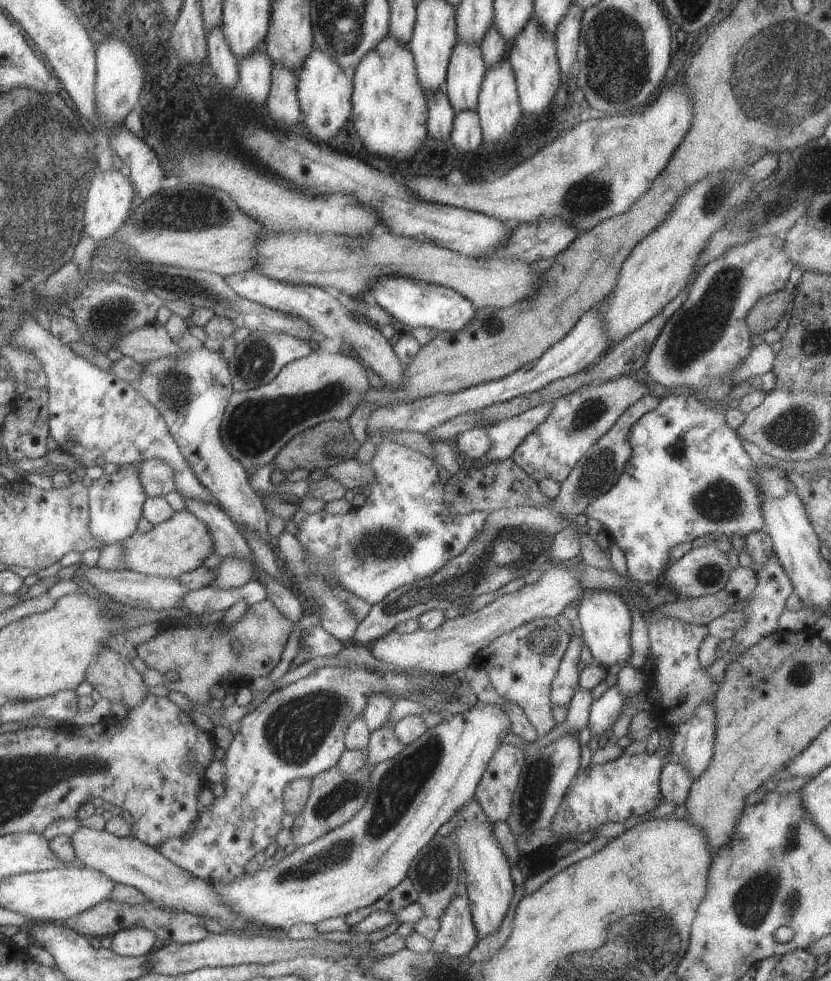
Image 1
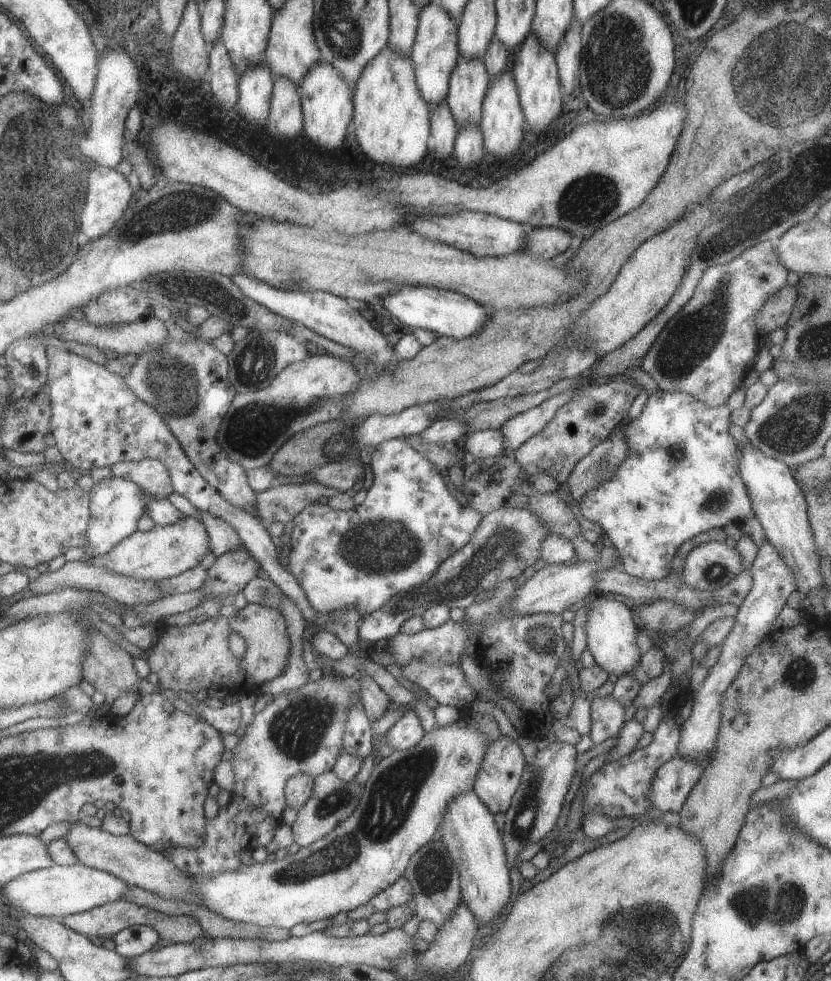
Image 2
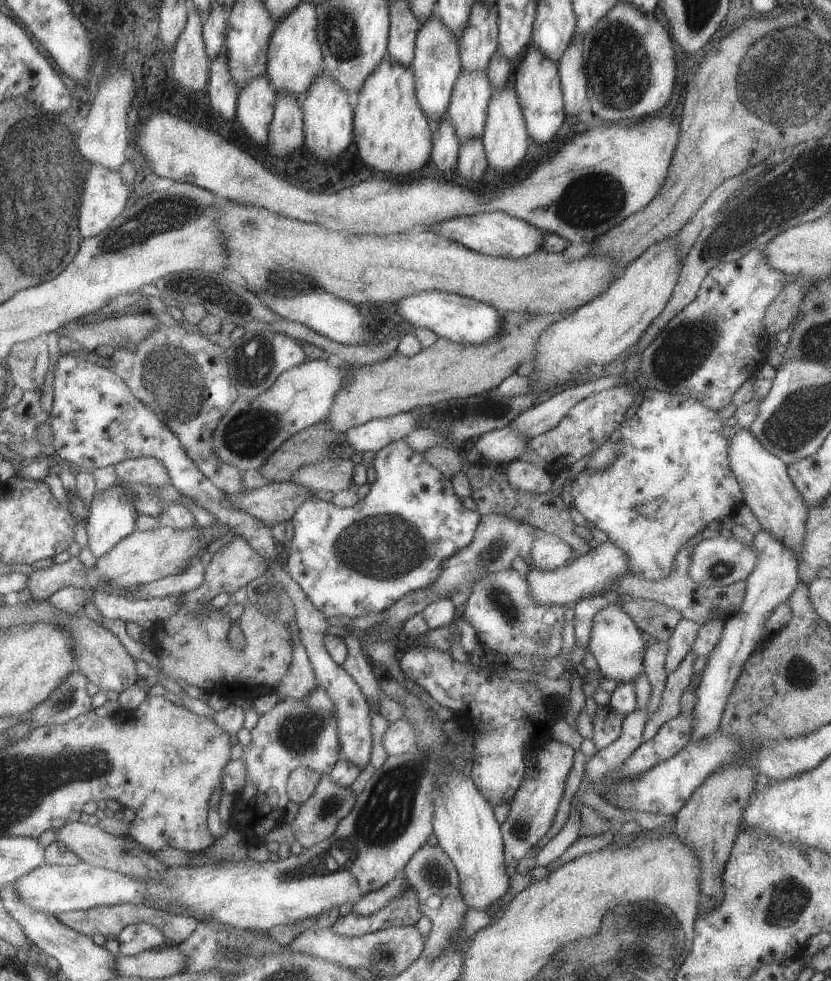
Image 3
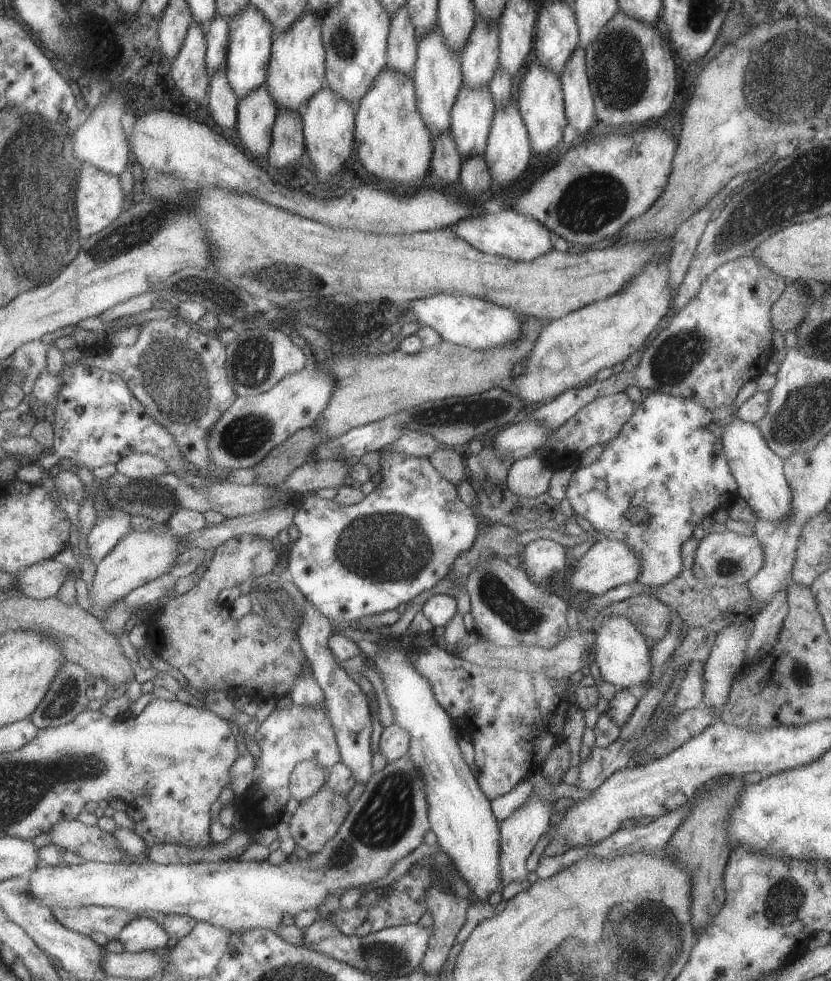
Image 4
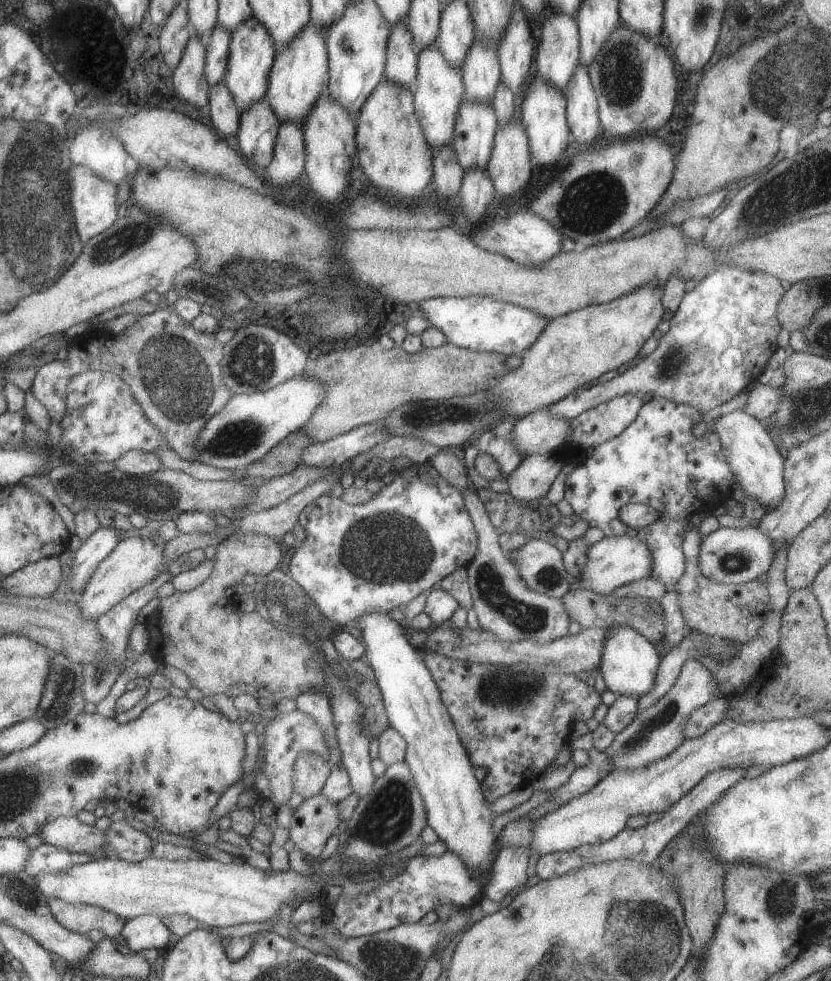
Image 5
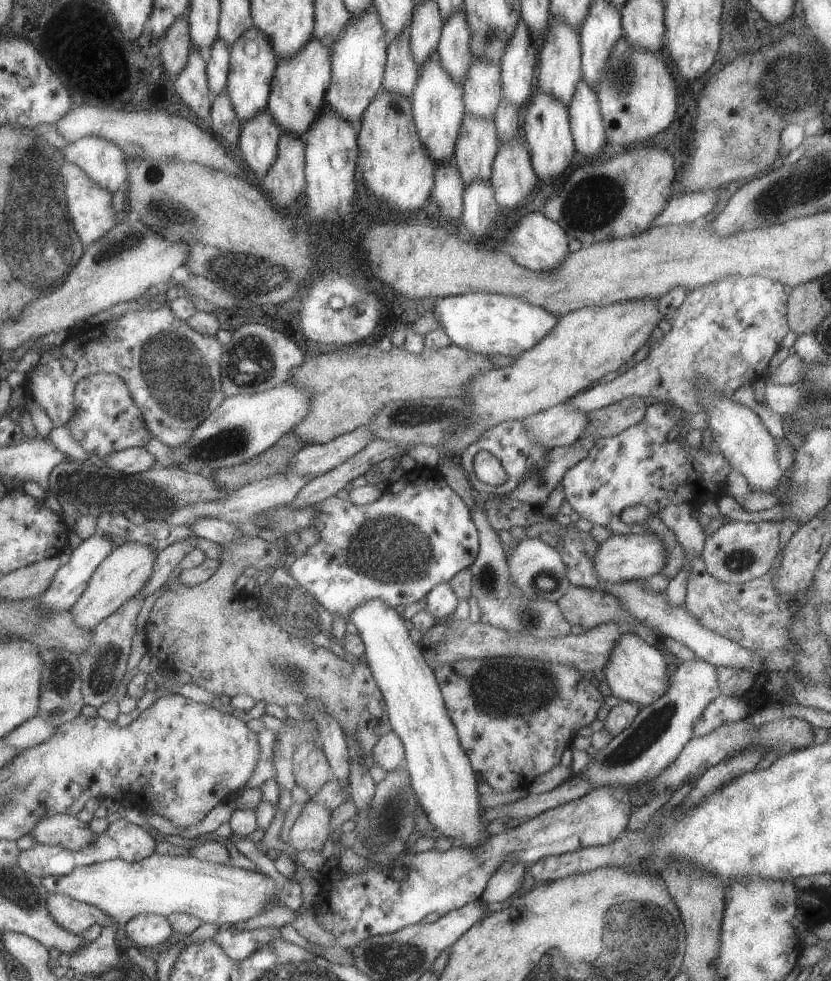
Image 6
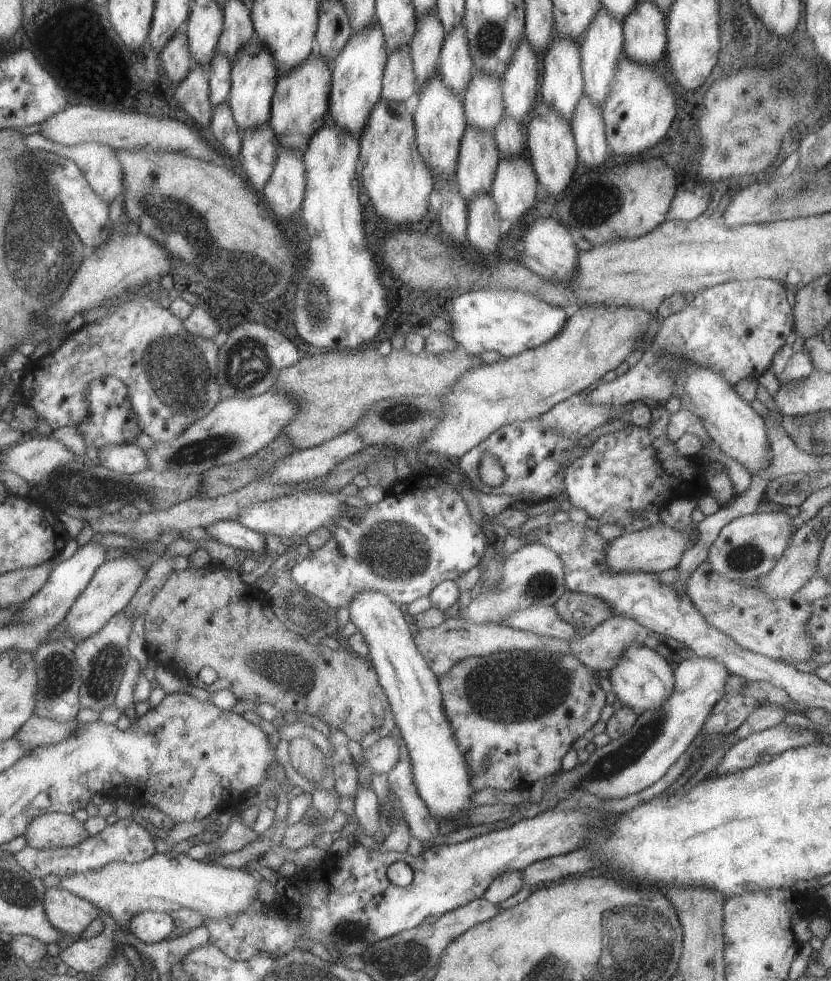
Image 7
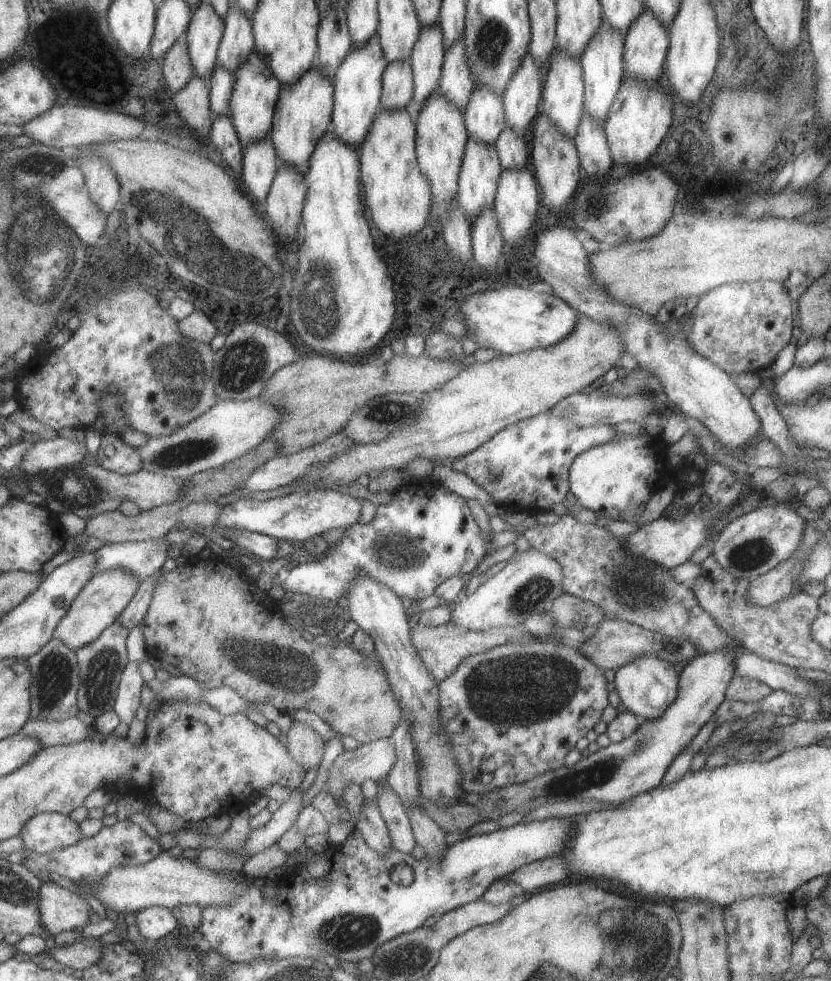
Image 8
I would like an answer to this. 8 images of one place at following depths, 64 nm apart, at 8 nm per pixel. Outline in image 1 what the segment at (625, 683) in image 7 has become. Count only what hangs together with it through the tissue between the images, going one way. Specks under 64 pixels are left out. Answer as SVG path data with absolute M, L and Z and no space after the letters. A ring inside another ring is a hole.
M610 591L585 592L578 604L576 623L582 631L582 640L591 652L595 664L608 668L614 664L621 666L629 660L632 649L630 646L631 614L619 596Z

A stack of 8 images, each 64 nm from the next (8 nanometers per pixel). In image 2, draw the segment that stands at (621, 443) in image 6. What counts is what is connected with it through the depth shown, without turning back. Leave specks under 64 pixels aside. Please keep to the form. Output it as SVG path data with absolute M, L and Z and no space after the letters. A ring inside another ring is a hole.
M653 392L641 414L623 428L629 456L621 462L613 478L601 482L595 490L579 500L583 518L599 524L622 561L621 570L644 581L667 578L671 559L685 540L711 528L732 525L739 528L745 518L753 516L749 492L737 470L737 443L728 432L730 408L705 406L687 393Z

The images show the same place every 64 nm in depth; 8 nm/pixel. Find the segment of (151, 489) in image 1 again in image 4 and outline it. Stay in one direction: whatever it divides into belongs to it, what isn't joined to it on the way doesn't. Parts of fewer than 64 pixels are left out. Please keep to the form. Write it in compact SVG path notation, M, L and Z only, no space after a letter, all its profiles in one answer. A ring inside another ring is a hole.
M145 453L129 454L116 462L116 472L131 480L151 480L167 472L166 464L158 456Z

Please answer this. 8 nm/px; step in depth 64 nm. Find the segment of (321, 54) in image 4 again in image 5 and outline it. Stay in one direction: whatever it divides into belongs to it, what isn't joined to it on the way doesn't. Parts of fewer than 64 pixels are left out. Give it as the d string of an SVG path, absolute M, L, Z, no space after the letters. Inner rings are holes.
M310 19L307 26L289 44L281 44L281 48L276 49L269 70L265 94L271 110L281 122L295 122L300 125L305 122L305 116L313 108L317 96L325 91L328 70L324 29L315 28Z

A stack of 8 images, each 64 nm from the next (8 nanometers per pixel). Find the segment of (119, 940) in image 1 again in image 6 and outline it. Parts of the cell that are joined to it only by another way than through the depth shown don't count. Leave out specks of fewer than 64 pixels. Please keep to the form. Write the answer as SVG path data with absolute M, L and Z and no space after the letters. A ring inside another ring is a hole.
M138 914L124 924L124 934L136 949L164 946L171 931L166 917L156 914Z

